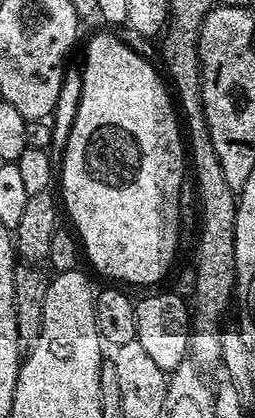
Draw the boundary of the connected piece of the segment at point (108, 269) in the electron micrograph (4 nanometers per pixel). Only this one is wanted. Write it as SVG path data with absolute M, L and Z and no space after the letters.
M94 37L88 44L88 53L84 56L84 77L80 80L80 101L76 104L76 117L73 118L72 129L68 132L68 145L64 148L63 211L65 213L68 211L68 216L72 219L73 226L71 227L82 245L86 260L89 260L102 275L109 276L112 279L109 281L119 282L124 286L158 283L167 274L168 267L171 266L172 259L176 256L176 243L180 240L180 187L184 184L184 172L186 176L186 140L182 135L181 121L180 124L176 121L178 108L170 95L169 85L162 79L161 73L157 72L130 45L123 44L118 37Z

